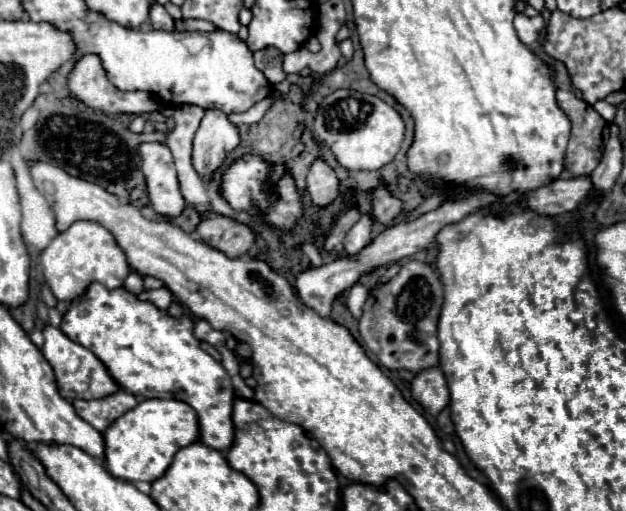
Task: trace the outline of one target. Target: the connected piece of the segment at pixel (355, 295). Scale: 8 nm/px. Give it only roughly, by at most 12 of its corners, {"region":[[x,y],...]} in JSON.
{"region":[[354,284],[348,296],[348,310],[360,318],[368,290]]}

